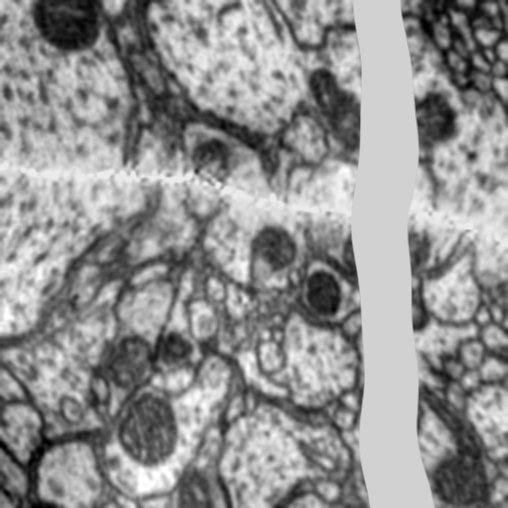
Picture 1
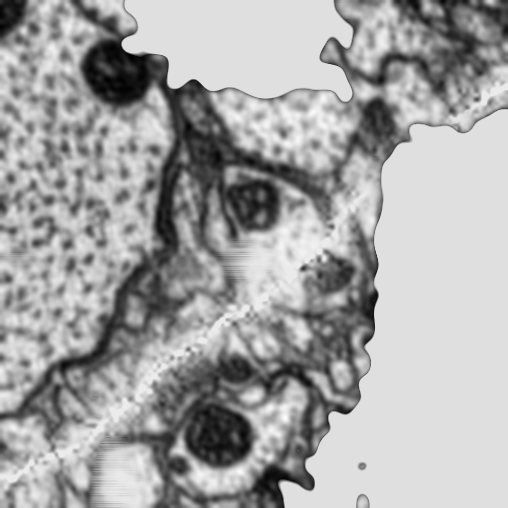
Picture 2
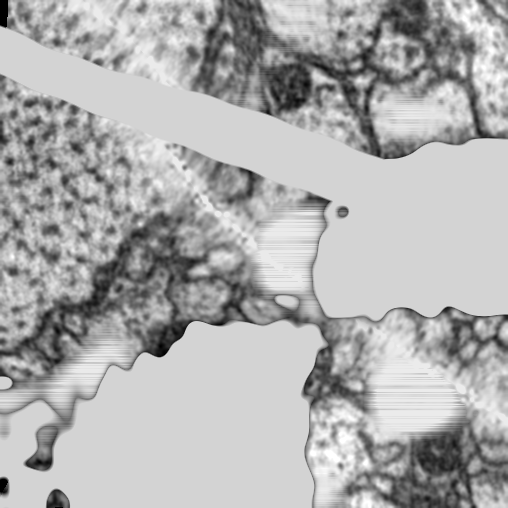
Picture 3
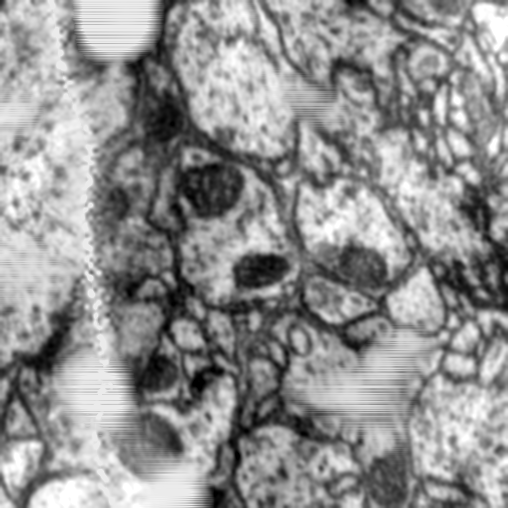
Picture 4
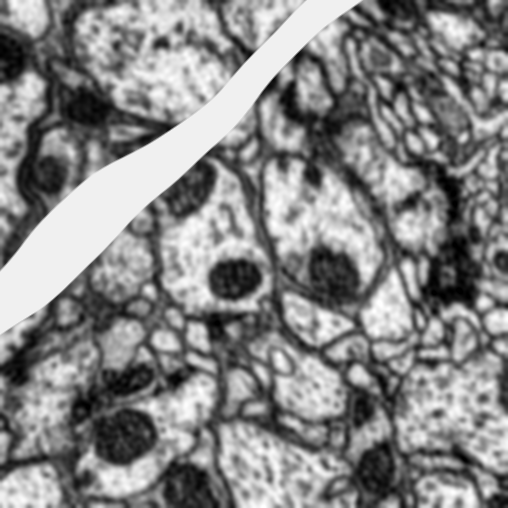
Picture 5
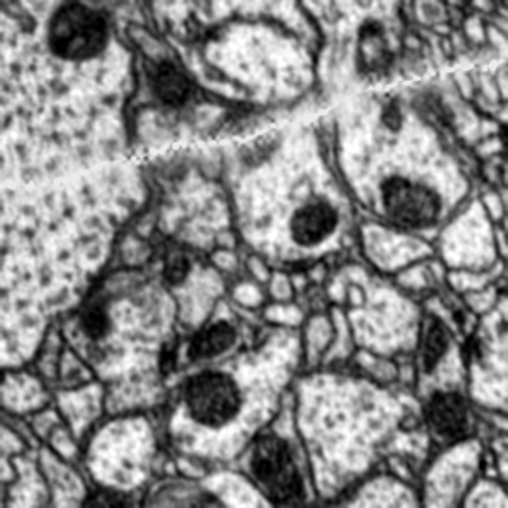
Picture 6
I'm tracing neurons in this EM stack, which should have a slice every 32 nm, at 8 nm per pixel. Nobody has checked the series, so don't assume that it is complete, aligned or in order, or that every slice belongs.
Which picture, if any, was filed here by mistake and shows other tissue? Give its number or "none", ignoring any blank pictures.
none

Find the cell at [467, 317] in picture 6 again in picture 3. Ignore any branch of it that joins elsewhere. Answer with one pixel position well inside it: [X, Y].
[467, 352]

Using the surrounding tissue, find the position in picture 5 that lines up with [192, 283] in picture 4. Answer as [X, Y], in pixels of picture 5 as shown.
[170, 294]

